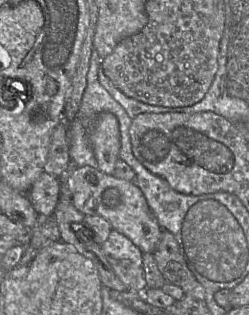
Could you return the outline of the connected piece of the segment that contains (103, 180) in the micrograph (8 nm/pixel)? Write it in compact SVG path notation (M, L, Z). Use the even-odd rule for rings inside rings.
M91 166L70 169L72 203L84 215L104 217L112 228L128 237L142 253L154 253L163 232L142 190L134 183L116 178Z

